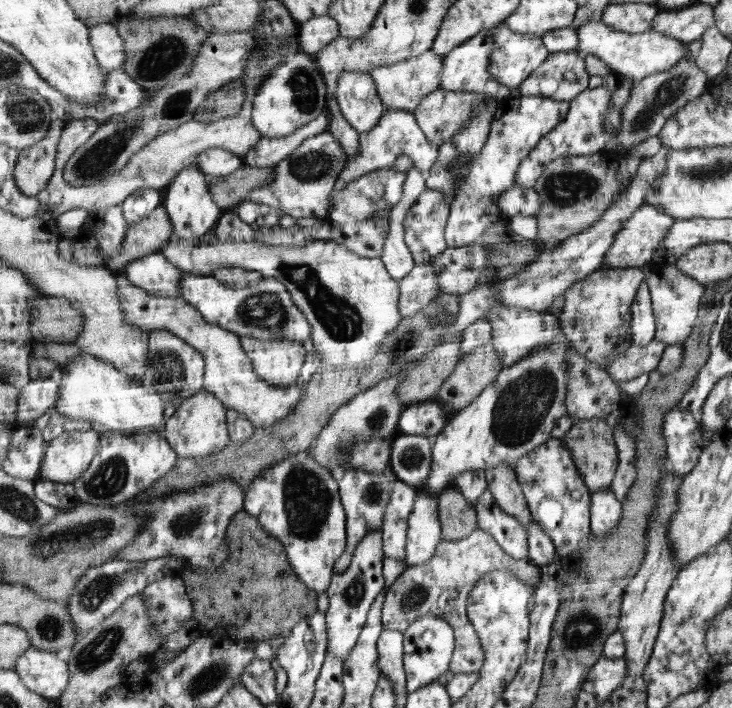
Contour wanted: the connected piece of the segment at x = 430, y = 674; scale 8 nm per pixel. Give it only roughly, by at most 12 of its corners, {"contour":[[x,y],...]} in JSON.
{"contour":[[424,615],[403,632],[407,690],[450,670],[453,628]]}

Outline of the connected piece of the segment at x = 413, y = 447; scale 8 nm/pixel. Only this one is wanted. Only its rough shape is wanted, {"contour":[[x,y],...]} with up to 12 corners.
{"contour":[[395,435],[391,470],[409,485],[432,470],[424,435]]}

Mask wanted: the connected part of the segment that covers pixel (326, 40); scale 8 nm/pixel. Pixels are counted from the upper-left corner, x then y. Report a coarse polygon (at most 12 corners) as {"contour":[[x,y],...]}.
{"contour":[[330,15],[301,23],[298,49],[315,55],[342,35]]}

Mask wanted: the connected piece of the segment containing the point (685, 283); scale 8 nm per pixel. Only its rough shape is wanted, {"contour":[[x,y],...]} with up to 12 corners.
{"contour":[[678,266],[647,277],[655,342],[680,345],[707,290]]}

